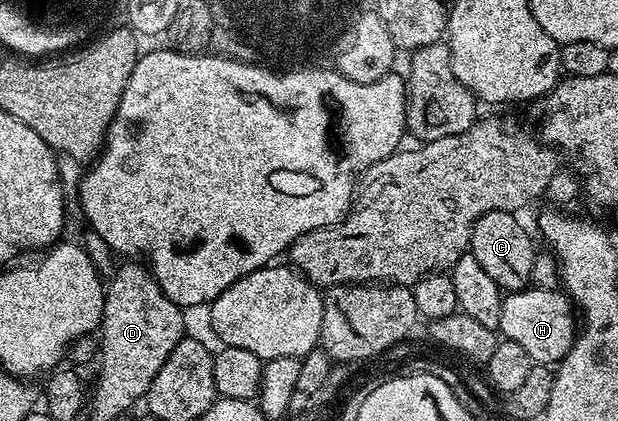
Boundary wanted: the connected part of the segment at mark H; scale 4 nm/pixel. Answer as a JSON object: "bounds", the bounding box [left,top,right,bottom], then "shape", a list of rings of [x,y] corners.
{"bounds":[498,286,577,366],"shape":[[[528,286],[521,292],[504,295],[498,331],[502,339],[522,346],[536,365],[555,366],[573,346],[577,335],[577,312],[566,291]]]}

